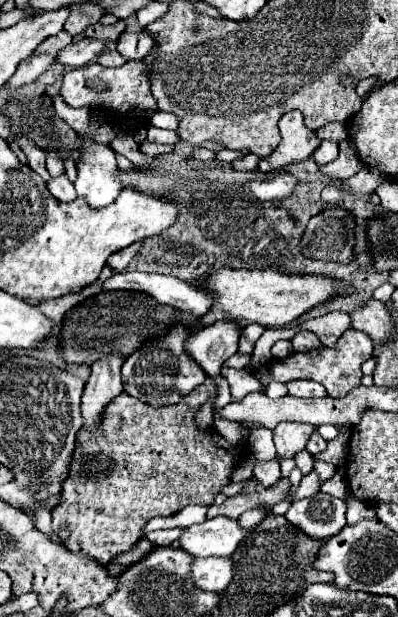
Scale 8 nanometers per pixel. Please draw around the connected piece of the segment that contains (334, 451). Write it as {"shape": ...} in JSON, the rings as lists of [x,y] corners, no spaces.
{"shape":[[[349,433],[347,435],[339,435],[333,441],[329,441],[327,451],[313,455],[313,461],[327,461],[327,463],[337,465],[337,463],[345,461],[347,451],[349,451]]]}

